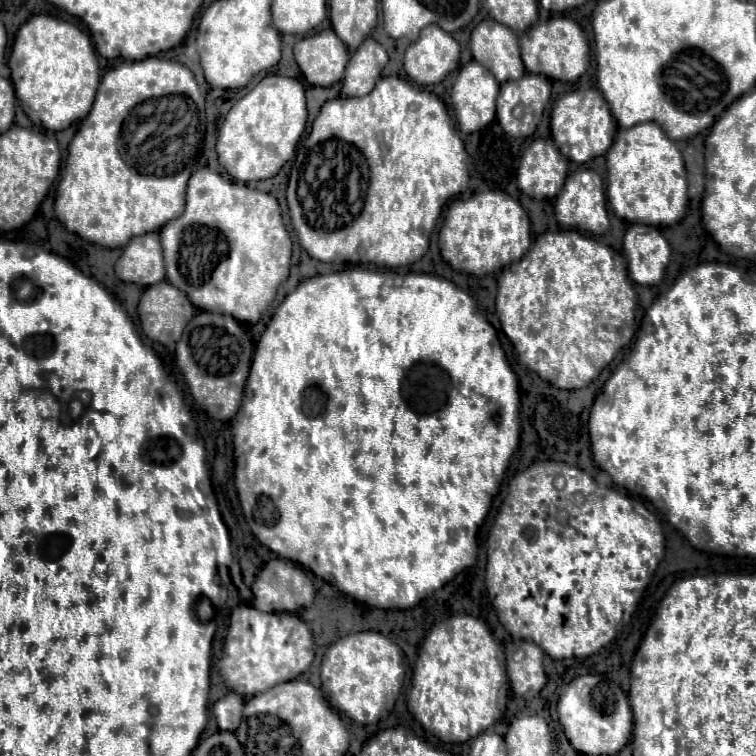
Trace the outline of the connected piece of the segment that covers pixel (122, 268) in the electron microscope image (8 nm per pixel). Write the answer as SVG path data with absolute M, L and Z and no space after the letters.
M149 232L143 236L135 236L117 260L115 274L123 282L133 282L141 286L151 286L165 280L159 234Z

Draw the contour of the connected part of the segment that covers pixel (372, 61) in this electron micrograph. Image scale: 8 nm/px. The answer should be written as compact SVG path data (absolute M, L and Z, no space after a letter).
M367 38L361 48L351 56L345 76L341 82L341 96L365 96L373 90L373 84L381 76L383 66L387 64L387 52L379 42Z

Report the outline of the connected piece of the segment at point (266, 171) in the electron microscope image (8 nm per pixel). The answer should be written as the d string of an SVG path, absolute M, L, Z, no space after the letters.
M265 76L227 112L217 138L219 164L231 178L241 182L271 178L295 154L295 146L305 132L305 122L307 106L303 84L297 78Z

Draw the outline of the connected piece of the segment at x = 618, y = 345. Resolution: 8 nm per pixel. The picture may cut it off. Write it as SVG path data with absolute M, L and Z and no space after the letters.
M577 230L541 234L521 260L501 270L497 284L497 316L519 354L519 362L555 388L587 388L635 336L637 296L627 276L625 258Z

